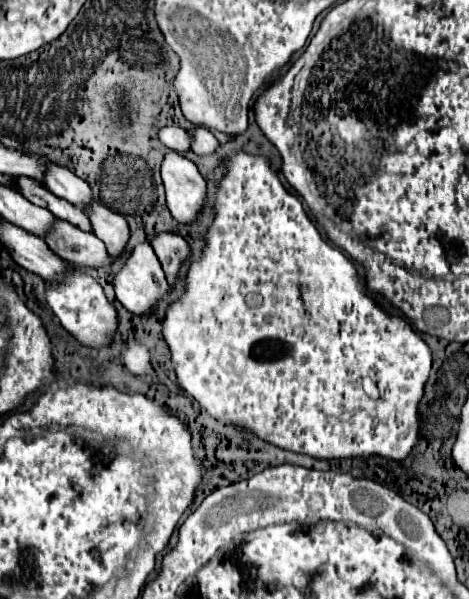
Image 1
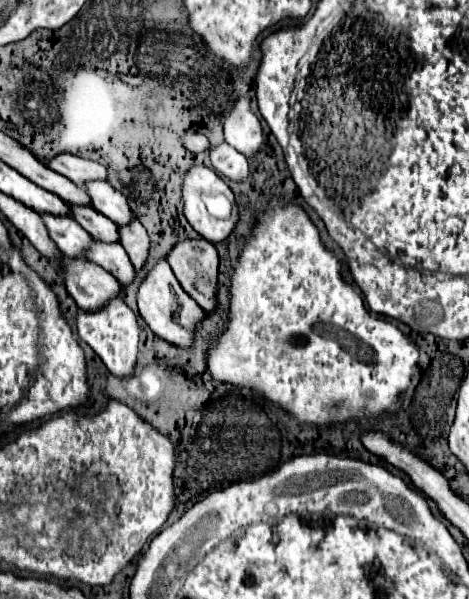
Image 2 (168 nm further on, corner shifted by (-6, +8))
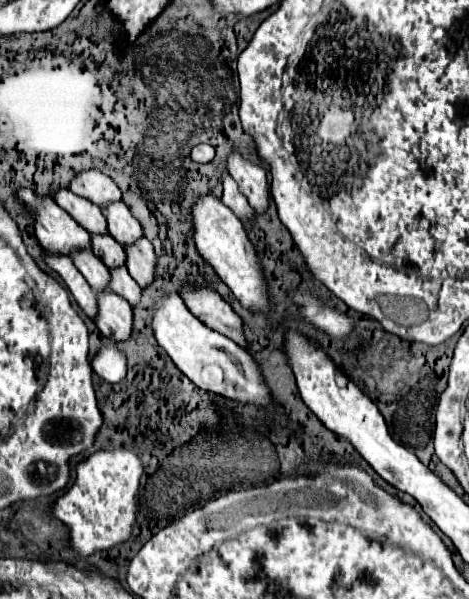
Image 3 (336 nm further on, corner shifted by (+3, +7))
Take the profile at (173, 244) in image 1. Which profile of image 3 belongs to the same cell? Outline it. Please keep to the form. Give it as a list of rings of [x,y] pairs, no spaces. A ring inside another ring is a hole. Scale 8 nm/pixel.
[[[185,287],[181,291],[181,297],[183,297],[187,309],[209,329],[233,339],[241,347],[249,345],[249,341],[243,333],[241,317],[215,291]]]

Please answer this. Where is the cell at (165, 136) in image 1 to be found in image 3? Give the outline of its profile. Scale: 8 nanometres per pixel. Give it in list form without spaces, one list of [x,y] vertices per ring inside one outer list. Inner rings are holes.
[[[197,145],[197,147],[193,147],[191,149],[191,157],[197,161],[197,163],[209,163],[209,161],[213,161],[213,157],[215,157],[215,149],[211,147],[211,145]]]

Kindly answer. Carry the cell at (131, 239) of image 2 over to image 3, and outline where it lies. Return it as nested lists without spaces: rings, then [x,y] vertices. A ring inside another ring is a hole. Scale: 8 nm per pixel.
[[[139,239],[135,245],[125,247],[127,251],[127,269],[129,275],[139,283],[141,289],[149,287],[155,279],[155,265],[157,265],[157,255],[153,251],[153,245],[149,239]]]

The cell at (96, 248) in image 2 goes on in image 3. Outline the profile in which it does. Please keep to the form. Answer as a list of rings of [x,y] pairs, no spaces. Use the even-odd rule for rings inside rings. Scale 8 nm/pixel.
[[[115,267],[115,269],[109,269],[109,273],[111,273],[111,291],[121,295],[125,301],[129,301],[131,307],[137,307],[141,301],[141,287],[133,281],[127,269]]]

